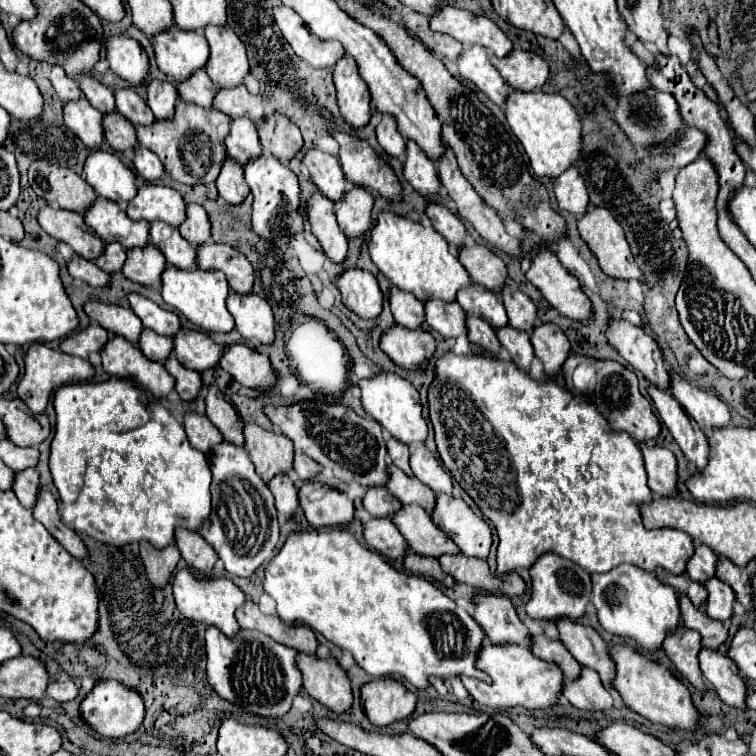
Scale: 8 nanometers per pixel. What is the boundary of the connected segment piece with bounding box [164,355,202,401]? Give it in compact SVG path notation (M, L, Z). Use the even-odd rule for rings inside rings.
M170 355L168 361L164 363L164 367L168 369L168 373L176 379L176 393L184 399L184 401L194 401L202 389L202 375L192 371L192 369L186 369L180 365L180 361Z

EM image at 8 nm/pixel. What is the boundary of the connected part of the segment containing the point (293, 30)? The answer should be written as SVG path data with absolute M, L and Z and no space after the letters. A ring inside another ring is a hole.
M276 7L274 19L282 31L282 37L290 43L294 53L308 65L316 69L334 67L344 57L344 49L340 47L340 43L326 43L322 39L316 39L316 35L312 35L308 27L304 27L300 15L296 15L296 11L292 11L290 7Z

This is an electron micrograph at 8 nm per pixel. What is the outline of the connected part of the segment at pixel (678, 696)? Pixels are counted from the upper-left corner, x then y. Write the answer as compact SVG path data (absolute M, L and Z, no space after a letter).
M616 645L610 649L610 655L616 663L616 677L614 677L614 689L620 693L622 701L642 717L646 717L652 723L666 725L670 729L680 729L694 733L698 727L698 709L692 703L690 691L684 683L680 683L666 667L660 667L652 663L648 657L624 647Z

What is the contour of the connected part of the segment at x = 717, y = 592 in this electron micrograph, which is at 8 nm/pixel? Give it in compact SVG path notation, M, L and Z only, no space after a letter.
M716 577L706 583L706 589L708 589L708 603L706 603L708 617L728 625L732 617L732 605L736 601L736 593Z

